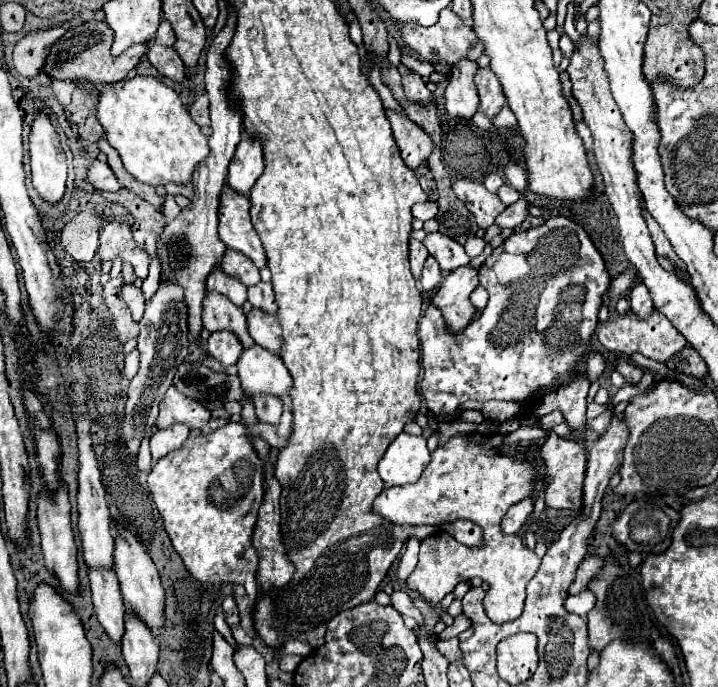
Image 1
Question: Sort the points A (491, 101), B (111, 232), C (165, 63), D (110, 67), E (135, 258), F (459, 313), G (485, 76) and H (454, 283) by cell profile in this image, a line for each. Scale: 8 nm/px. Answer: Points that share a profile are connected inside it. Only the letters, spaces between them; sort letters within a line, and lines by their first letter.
A G
B E
C
D
F H

